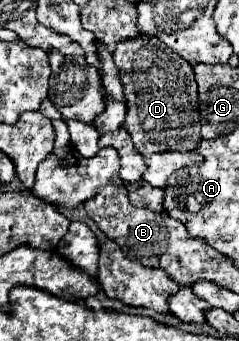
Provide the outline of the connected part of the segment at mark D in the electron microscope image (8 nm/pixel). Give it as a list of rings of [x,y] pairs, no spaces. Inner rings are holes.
[[[155,36],[127,38],[119,42],[113,60],[121,70],[127,90],[127,120],[125,128],[131,134],[137,150],[147,158],[155,152],[189,152],[201,142],[201,116],[197,104],[197,84],[193,66],[187,64],[171,48],[163,46]]]

